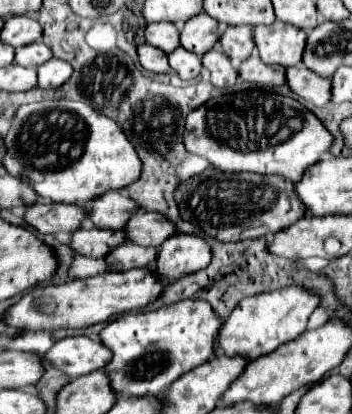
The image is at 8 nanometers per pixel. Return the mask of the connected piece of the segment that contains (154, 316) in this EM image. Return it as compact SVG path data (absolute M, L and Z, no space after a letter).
M201 299L179 301L147 313L127 313L111 321L99 333L99 339L113 351L113 359L105 367L109 369L111 387L117 395L157 395L167 391L169 383L215 355L217 331L221 331L221 319Z

